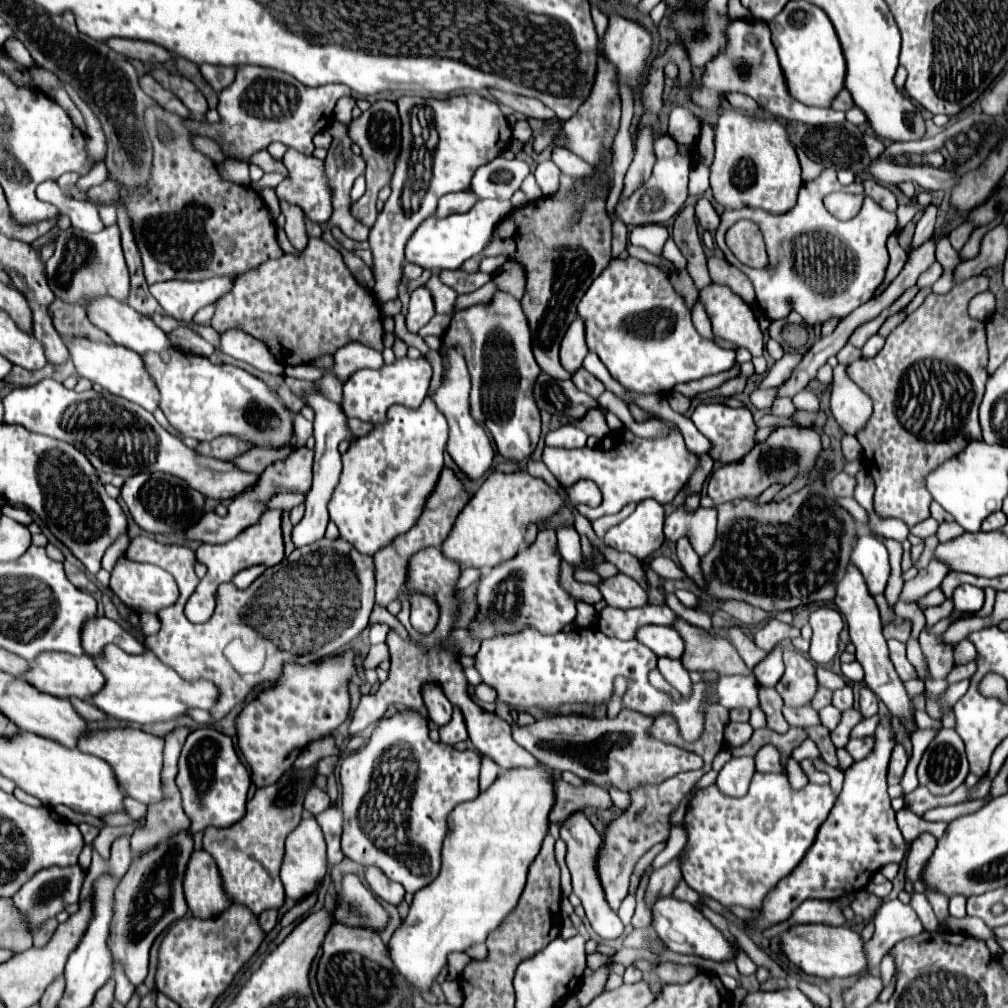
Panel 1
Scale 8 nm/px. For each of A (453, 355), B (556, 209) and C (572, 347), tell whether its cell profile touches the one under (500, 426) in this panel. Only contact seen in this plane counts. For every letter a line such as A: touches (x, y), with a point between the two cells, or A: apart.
A: touches (470, 388)
B: touches (530, 336)
C: apart

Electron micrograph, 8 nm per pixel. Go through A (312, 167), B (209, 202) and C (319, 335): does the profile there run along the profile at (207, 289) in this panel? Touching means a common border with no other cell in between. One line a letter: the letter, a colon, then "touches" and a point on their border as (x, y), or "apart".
A: apart
B: touches (194, 280)
C: touches (228, 290)

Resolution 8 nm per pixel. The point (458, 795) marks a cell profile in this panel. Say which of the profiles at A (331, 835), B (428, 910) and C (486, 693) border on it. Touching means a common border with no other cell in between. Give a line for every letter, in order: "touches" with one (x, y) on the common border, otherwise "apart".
A: touches (342, 830)
B: touches (443, 841)
C: apart

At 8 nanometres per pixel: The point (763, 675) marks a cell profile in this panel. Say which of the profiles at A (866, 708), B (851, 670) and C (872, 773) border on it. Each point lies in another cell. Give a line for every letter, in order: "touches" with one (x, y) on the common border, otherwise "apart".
A: apart
B: apart
C: apart

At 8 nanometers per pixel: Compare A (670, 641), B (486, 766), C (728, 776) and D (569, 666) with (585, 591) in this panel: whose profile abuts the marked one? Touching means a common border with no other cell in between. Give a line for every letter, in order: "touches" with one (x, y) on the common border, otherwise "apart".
A: apart
B: apart
C: apart
D: apart

